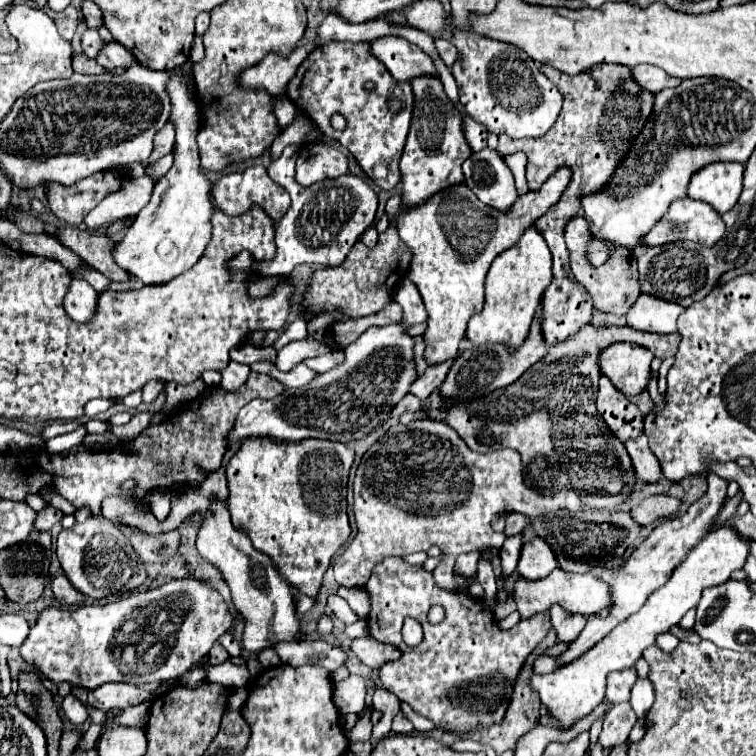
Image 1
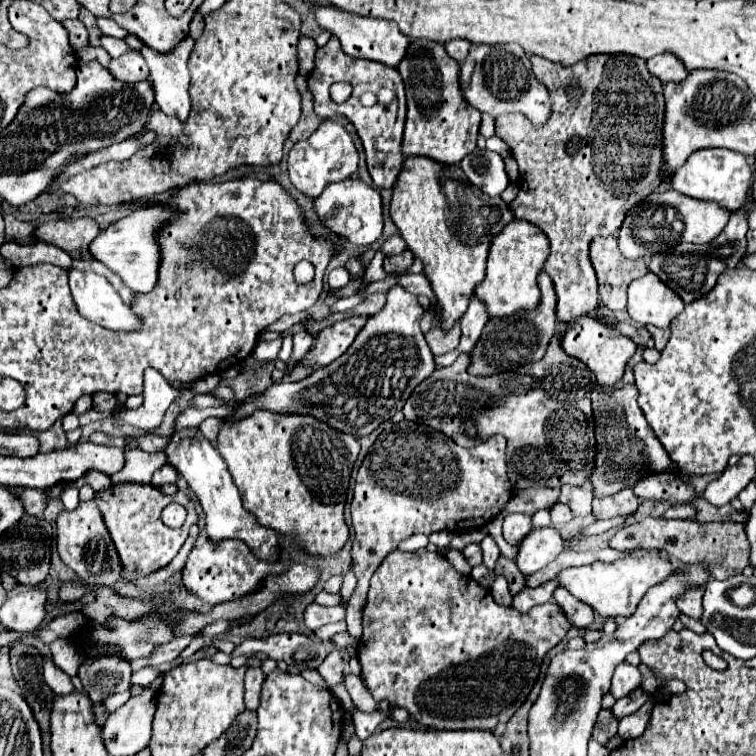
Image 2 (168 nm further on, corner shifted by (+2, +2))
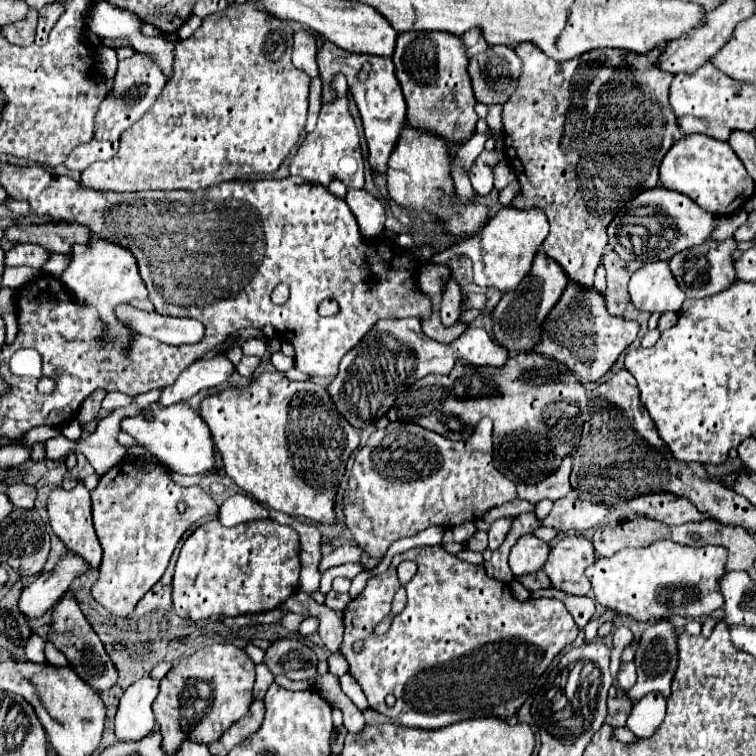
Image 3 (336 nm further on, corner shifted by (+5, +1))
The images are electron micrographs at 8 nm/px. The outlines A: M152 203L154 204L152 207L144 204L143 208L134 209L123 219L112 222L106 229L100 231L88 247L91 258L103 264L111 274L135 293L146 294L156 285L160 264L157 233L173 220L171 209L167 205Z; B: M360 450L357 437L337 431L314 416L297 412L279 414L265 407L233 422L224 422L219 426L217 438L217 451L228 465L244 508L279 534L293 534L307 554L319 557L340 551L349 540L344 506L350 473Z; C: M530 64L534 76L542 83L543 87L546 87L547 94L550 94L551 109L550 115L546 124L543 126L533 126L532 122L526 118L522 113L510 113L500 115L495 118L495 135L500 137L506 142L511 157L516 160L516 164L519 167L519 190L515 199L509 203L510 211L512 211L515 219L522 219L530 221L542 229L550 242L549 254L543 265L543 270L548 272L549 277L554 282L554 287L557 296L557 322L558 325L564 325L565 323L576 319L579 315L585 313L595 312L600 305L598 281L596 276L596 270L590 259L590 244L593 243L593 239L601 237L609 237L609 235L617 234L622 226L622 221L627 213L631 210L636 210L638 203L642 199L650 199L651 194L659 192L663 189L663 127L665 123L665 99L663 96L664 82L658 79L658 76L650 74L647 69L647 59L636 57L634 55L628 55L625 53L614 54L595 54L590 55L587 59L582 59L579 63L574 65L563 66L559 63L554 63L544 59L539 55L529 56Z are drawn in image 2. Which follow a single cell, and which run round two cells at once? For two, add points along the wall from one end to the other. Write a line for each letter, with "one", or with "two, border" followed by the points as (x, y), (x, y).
A: one
B: one
C: one

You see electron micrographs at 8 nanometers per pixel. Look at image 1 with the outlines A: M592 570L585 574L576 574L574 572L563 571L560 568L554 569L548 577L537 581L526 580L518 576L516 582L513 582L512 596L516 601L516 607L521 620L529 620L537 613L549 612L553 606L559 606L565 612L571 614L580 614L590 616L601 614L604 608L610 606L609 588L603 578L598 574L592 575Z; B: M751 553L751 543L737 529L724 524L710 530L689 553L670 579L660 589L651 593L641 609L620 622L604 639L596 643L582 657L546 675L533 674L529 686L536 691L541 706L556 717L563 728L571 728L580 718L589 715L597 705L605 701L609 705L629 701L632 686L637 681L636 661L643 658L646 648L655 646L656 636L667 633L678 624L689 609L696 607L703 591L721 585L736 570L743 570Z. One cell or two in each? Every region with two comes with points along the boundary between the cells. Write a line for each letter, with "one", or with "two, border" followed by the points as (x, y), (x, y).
A: one
B: two, border (633, 666), (614, 670), (606, 677), (604, 700)

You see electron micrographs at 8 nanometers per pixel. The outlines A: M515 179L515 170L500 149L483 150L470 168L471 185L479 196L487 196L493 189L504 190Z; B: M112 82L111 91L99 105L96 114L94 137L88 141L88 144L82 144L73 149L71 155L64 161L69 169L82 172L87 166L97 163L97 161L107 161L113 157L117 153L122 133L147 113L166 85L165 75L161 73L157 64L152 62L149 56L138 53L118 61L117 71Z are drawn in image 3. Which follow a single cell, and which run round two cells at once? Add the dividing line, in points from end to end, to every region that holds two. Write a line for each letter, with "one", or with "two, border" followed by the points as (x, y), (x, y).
A: two, border (505, 160), (503, 159), (493, 169), (494, 188)
B: one

